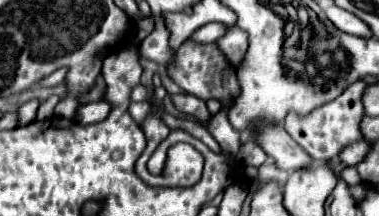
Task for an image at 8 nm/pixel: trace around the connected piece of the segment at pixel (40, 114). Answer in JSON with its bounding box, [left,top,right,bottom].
[37,96,59,120]

